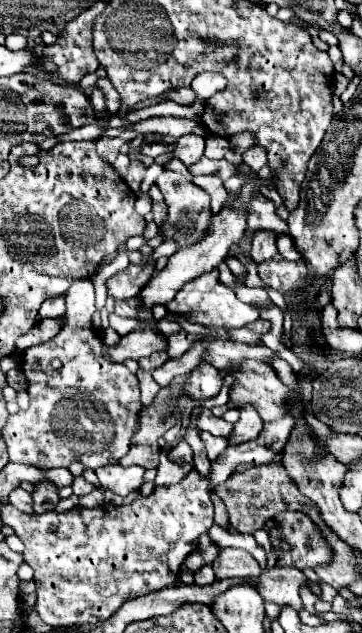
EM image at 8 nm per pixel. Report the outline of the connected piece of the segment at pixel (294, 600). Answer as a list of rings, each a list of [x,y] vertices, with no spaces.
[[[274,566],[274,568],[262,570],[262,576],[258,578],[254,588],[262,594],[266,602],[272,602],[278,606],[288,604],[300,612],[304,610],[304,604],[300,598],[302,586],[308,586],[308,582],[300,570]]]

